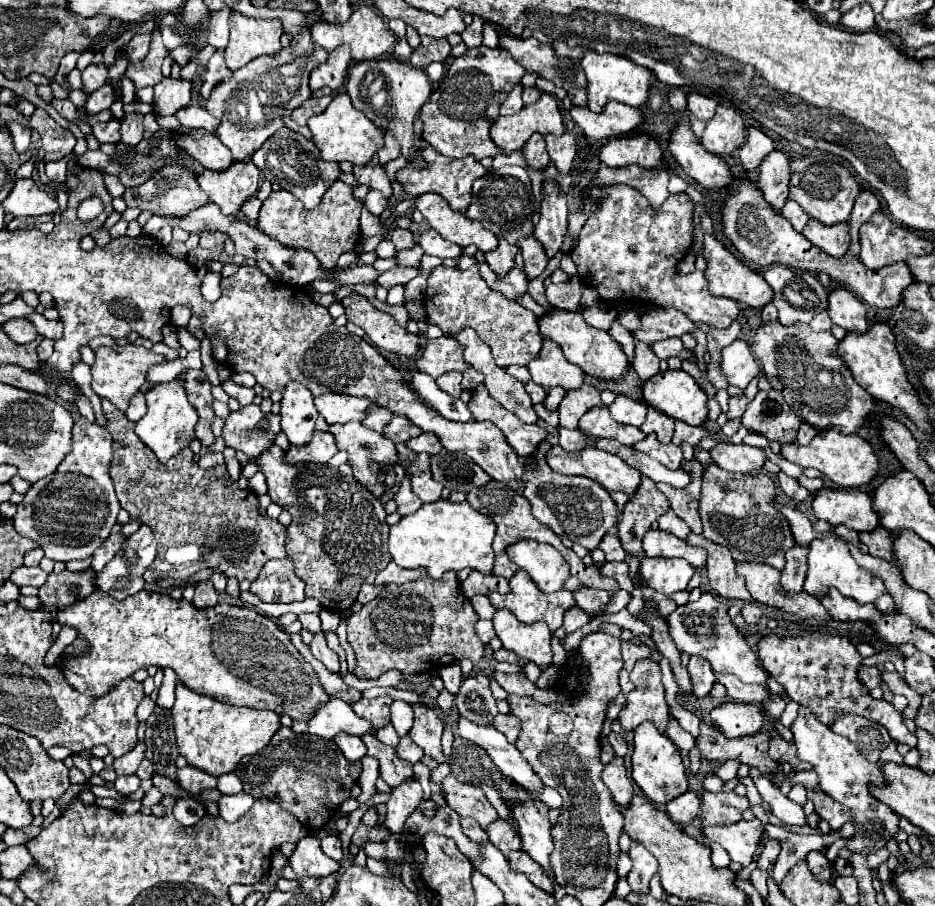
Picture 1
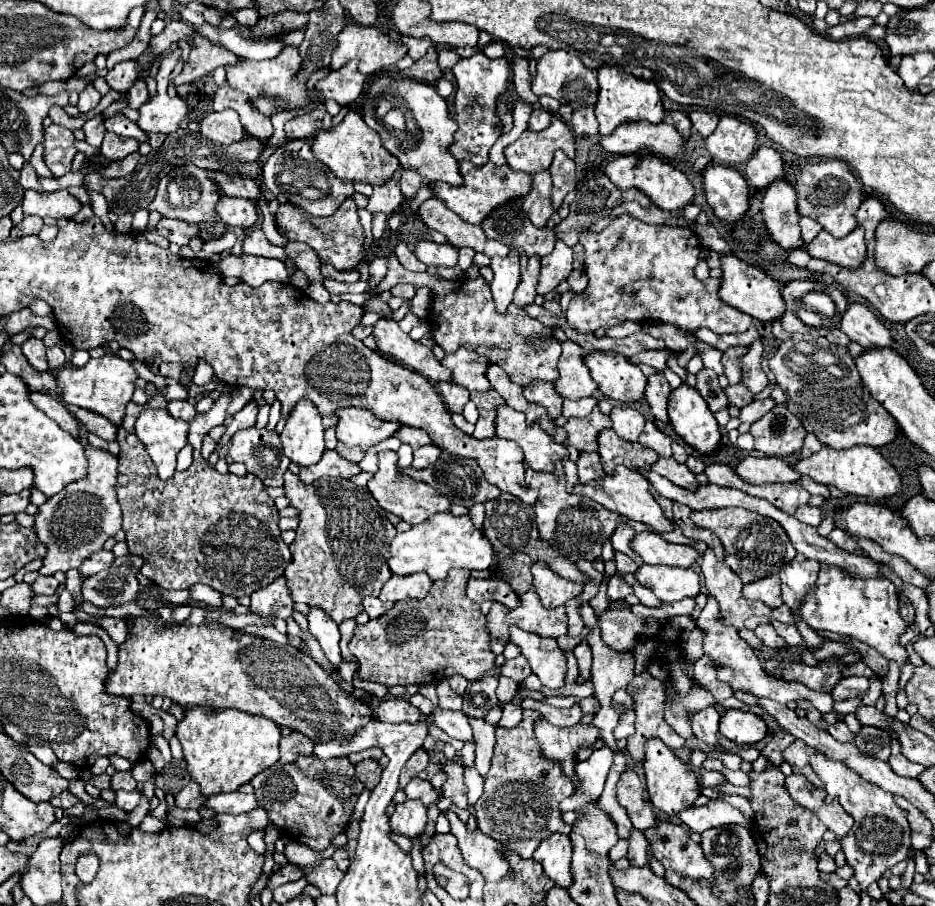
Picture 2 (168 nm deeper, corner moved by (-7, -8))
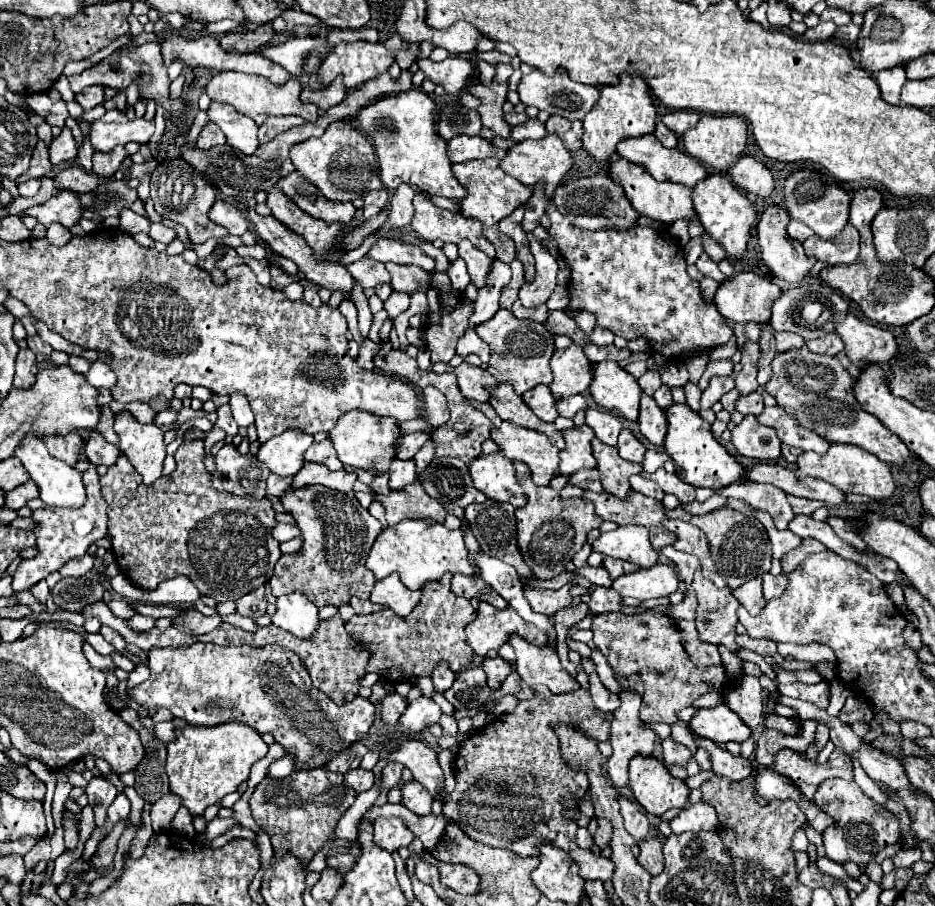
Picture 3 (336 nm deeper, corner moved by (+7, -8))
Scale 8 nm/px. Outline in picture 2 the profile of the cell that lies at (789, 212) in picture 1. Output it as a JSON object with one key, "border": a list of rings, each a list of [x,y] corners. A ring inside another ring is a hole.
{"border":[[[802,216],[800,222],[798,222],[798,226],[800,226],[800,230],[802,230],[802,240],[804,240],[806,244],[810,244],[810,242],[816,238],[816,234],[822,230],[822,226],[820,226],[816,220],[808,218],[808,216]]]}

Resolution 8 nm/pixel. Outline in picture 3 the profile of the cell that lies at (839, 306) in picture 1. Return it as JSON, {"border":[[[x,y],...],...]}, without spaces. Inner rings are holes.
{"border":[[[848,314],[846,320],[836,326],[836,332],[844,342],[846,356],[858,368],[866,368],[870,364],[886,364],[898,356],[898,344],[892,332],[862,322],[854,314]]]}

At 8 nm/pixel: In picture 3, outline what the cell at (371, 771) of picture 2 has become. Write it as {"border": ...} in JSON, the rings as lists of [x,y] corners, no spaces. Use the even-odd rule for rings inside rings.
{"border":[[[356,768],[344,774],[344,784],[348,788],[354,788],[356,792],[366,792],[374,786],[374,774],[364,768]]]}

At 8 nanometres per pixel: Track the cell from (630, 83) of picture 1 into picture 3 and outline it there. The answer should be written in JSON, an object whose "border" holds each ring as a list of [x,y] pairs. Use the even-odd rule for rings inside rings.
{"border":[[[620,76],[620,84],[602,86],[602,96],[598,104],[584,118],[584,150],[604,168],[608,170],[608,162],[616,154],[616,144],[622,138],[638,138],[644,134],[652,134],[656,126],[656,108],[650,98],[650,88],[644,84],[640,76]]]}

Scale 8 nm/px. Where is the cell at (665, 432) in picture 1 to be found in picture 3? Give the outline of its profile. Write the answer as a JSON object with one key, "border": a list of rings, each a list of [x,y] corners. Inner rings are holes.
{"border":[[[622,430],[618,442],[620,442],[618,444],[618,452],[620,452],[622,458],[626,458],[630,462],[638,462],[638,464],[644,460],[646,448],[644,448],[642,442],[638,442],[638,438],[630,430]]]}

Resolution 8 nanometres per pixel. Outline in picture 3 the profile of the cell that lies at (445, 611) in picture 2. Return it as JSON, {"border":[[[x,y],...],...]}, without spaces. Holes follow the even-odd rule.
{"border":[[[444,574],[440,582],[428,582],[422,588],[420,604],[408,614],[408,618],[400,618],[386,608],[376,614],[356,614],[346,622],[348,634],[360,638],[372,650],[366,668],[368,672],[380,674],[386,682],[400,682],[430,676],[432,668],[442,660],[446,660],[454,672],[460,672],[472,662],[474,652],[466,642],[464,628],[476,618],[476,614],[466,598],[460,598],[450,590],[450,580],[452,574]]]}

